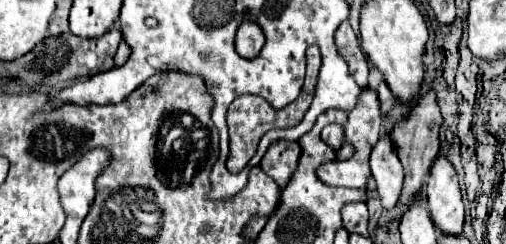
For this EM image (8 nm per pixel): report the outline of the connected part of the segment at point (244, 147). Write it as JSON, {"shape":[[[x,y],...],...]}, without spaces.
{"shape":[[[311,45],[307,49],[307,75],[305,75],[305,85],[303,85],[303,91],[301,95],[289,103],[287,107],[282,109],[273,109],[263,97],[257,97],[257,95],[243,95],[239,97],[237,101],[231,103],[229,107],[229,113],[227,113],[227,127],[229,127],[229,157],[227,157],[227,169],[231,173],[239,173],[245,169],[245,165],[249,163],[249,159],[255,155],[257,151],[257,143],[259,139],[271,131],[271,129],[287,129],[287,123],[295,123],[299,125],[301,119],[305,117],[309,105],[311,105],[311,99],[313,99],[313,93],[315,93],[315,83],[317,83],[317,73],[319,73],[319,67],[321,67],[321,53],[319,53],[319,47],[317,45]]]}

